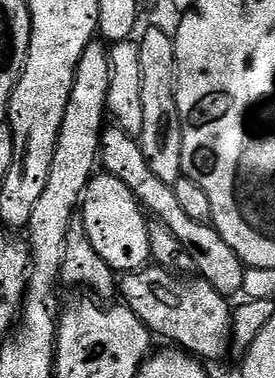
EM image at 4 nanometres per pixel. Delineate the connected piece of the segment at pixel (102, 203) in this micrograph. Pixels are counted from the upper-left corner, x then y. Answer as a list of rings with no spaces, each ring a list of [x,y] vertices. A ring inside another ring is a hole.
[[[96,172],[84,189],[83,199],[78,207],[79,217],[94,244],[94,252],[110,264],[117,272],[142,270],[150,262],[150,236],[148,235],[149,219],[136,201],[134,192],[122,184],[113,174]]]

